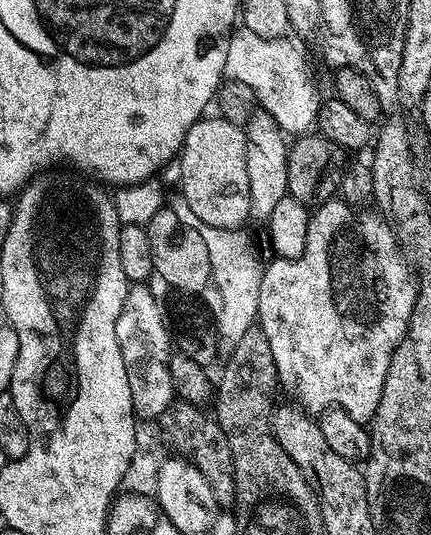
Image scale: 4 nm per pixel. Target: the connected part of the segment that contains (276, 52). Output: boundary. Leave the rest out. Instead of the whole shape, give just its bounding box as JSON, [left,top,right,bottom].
[225,28,319,135]

